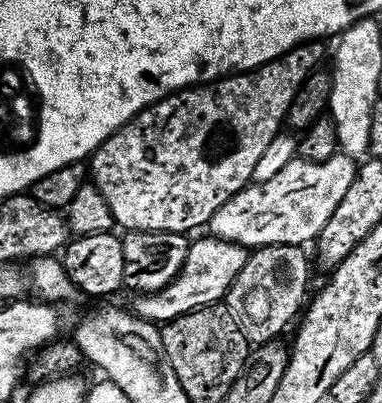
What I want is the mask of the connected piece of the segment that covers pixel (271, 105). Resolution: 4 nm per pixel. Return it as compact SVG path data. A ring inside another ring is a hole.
M314 41L299 43L291 51L284 52L262 67L232 75L232 85L228 91L224 91L226 95L222 103L238 129L236 135L242 135L242 149L212 171L212 183L218 189L218 201L222 199L227 203L237 191L251 182L256 161L260 161L264 148L283 130L288 105L292 105L292 97L296 97L296 89L300 89L304 77L308 77L321 64L318 62L322 59L322 51L318 46Z

